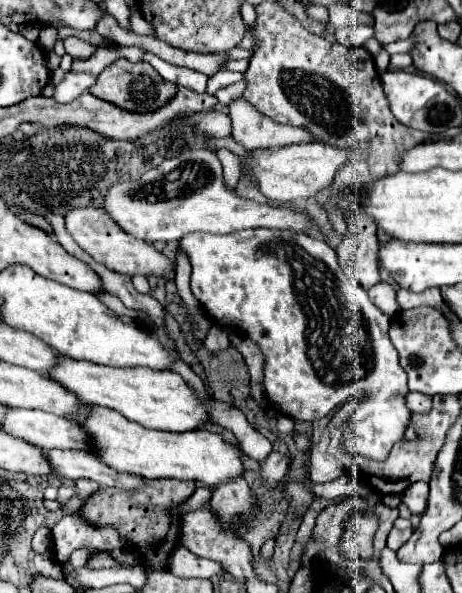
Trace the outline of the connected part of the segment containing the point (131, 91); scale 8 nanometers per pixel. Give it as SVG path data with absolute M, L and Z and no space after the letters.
M118 59L98 75L96 83L90 87L90 93L104 99L104 101L110 101L122 109L140 113L140 111L154 111L154 109L162 107L168 99L174 97L176 85L162 79L158 75L158 71L146 61L130 63L128 59Z

